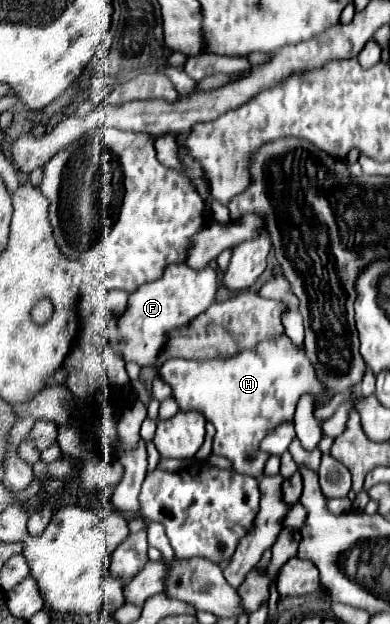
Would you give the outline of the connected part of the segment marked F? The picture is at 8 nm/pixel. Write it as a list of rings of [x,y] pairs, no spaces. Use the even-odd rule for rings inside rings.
[[[171,264],[159,280],[143,284],[129,296],[123,314],[115,322],[119,332],[119,344],[113,344],[115,352],[125,362],[137,362],[141,366],[151,364],[159,350],[163,348],[163,344],[167,342],[165,334],[183,324],[189,324],[195,316],[205,312],[213,302],[215,290],[217,290],[215,270],[211,268],[191,270],[187,268],[187,264]]]

